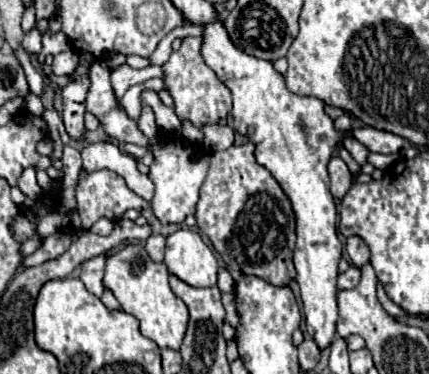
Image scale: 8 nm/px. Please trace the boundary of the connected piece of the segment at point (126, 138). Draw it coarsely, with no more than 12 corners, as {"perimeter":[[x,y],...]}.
{"perimeter":[[107,63],[89,67],[87,111],[119,143],[147,145],[113,93]]}

